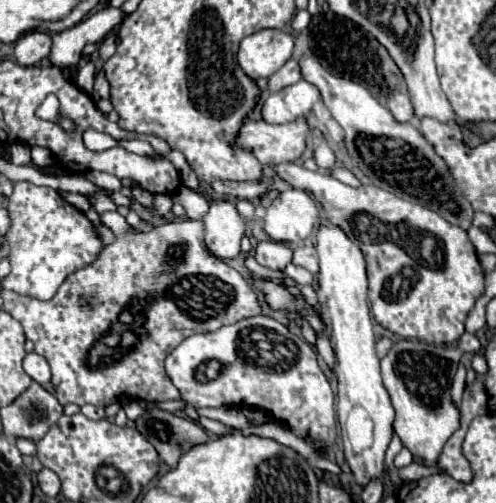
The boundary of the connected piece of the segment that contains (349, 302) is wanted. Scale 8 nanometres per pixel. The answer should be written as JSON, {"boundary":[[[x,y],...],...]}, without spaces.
{"boundary":[[[322,224],[316,232],[316,250],[320,258],[318,300],[326,334],[336,354],[338,374],[338,420],[342,428],[344,454],[358,484],[368,484],[370,478],[380,478],[384,472],[384,452],[392,438],[394,410],[380,378],[380,360],[374,352],[374,332],[368,310],[368,280],[366,260],[362,250],[346,236],[340,226]]]}

